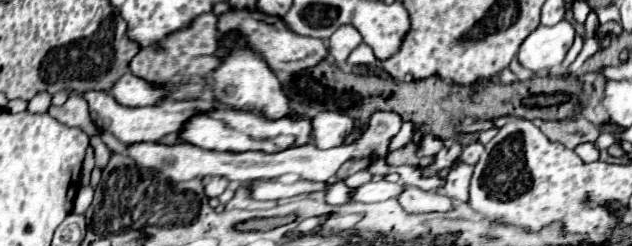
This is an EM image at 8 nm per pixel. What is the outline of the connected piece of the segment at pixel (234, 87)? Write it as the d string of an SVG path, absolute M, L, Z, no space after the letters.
M228 37L228 55L212 73L212 93L218 103L224 103L228 109L238 111L254 111L262 113L266 119L282 119L292 115L290 101L282 93L282 85L278 77L270 71L268 63L254 51L246 47L236 47L234 37Z

